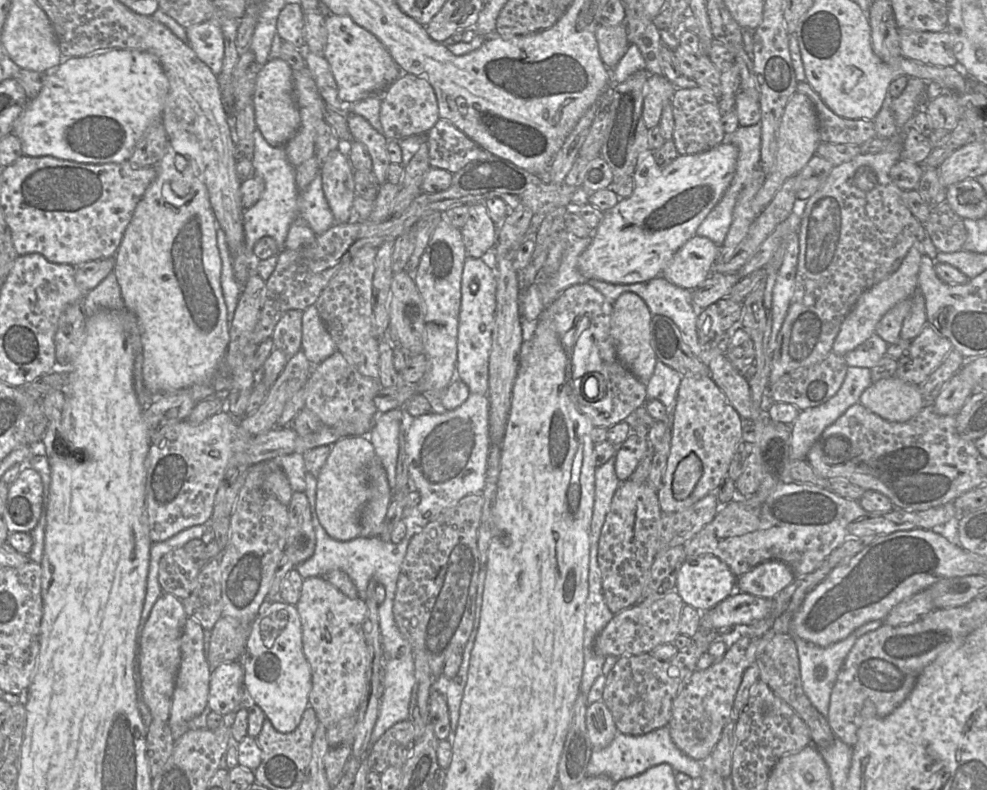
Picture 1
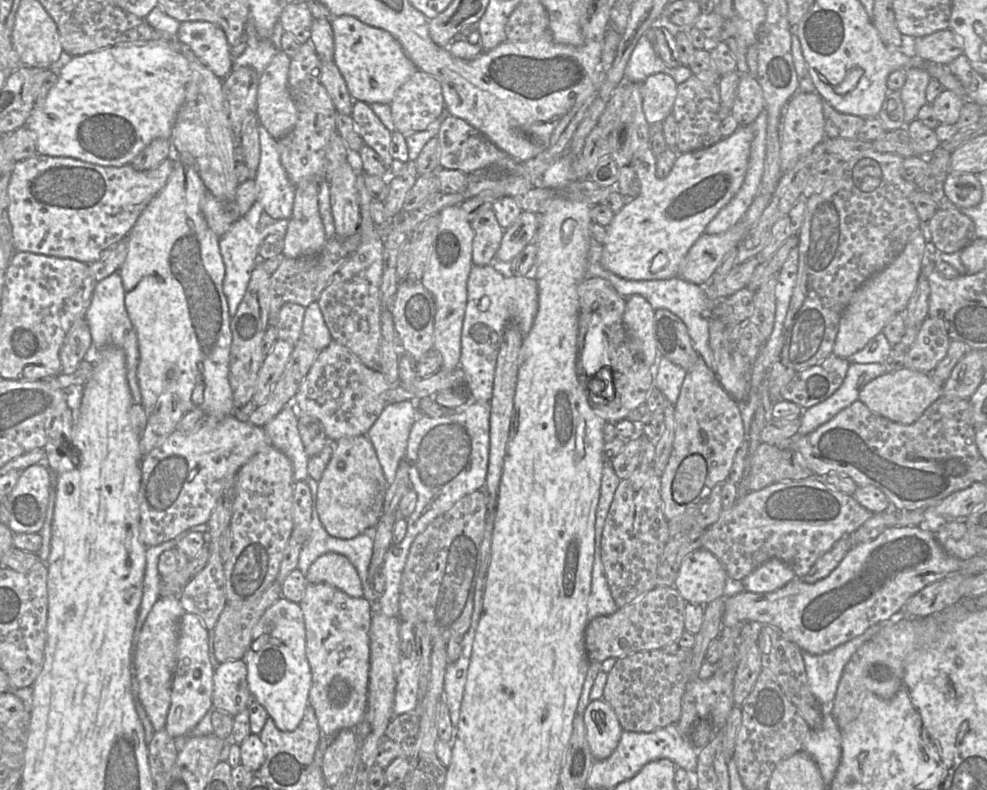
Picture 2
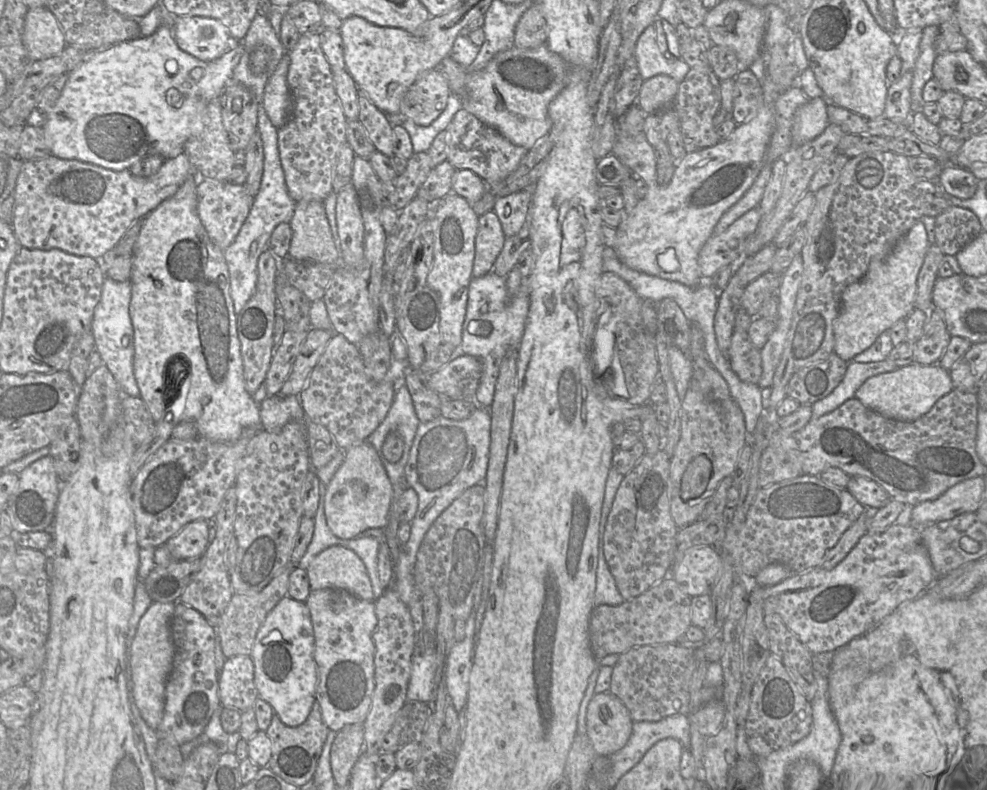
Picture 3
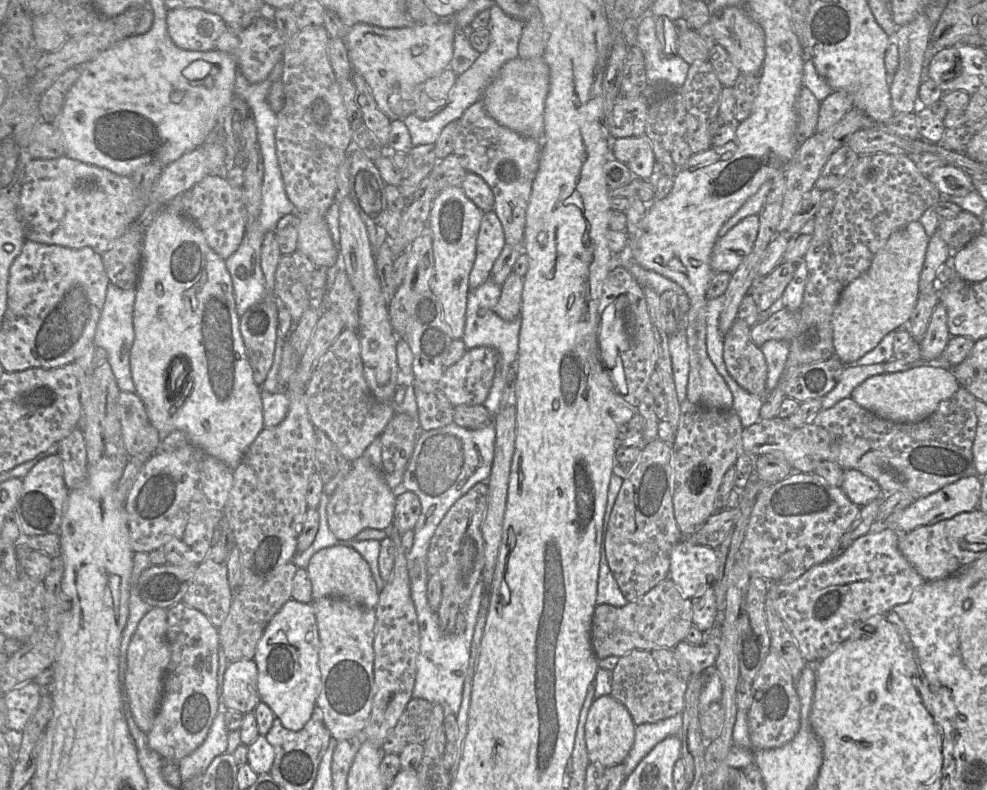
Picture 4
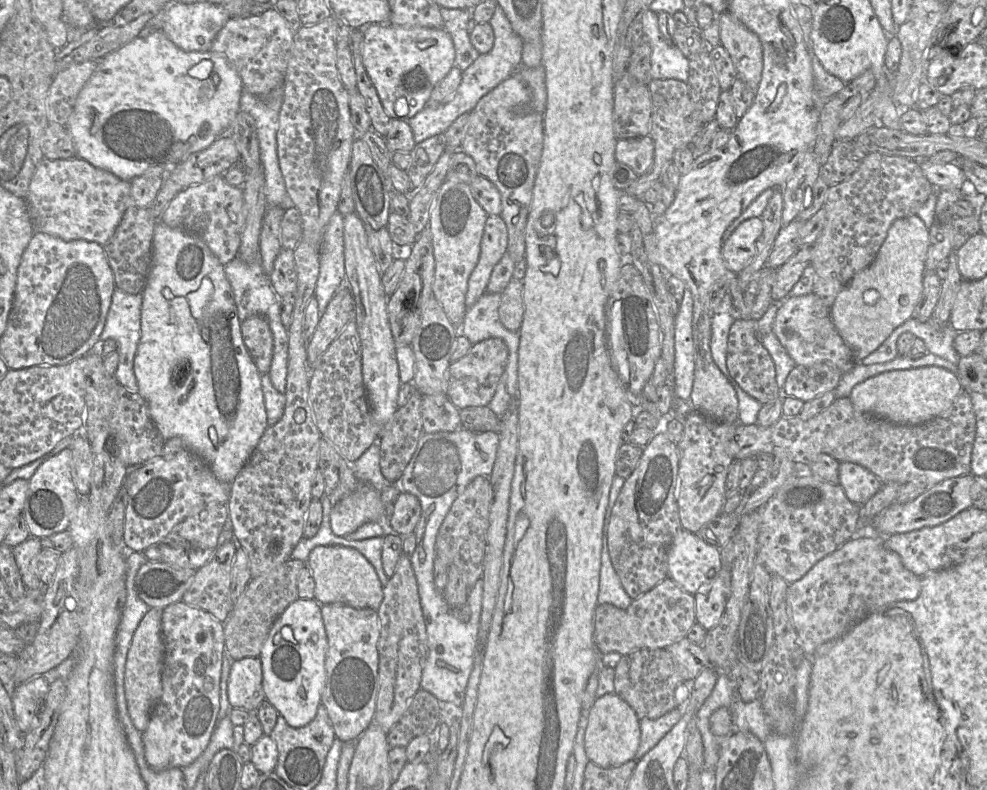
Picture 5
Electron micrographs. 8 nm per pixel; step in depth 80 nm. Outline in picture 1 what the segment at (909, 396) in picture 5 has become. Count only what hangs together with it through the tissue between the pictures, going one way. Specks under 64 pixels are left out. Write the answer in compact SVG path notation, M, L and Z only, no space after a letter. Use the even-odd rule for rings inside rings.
M896 376L881 379L865 389L859 403L885 420L907 422L926 404L920 386Z

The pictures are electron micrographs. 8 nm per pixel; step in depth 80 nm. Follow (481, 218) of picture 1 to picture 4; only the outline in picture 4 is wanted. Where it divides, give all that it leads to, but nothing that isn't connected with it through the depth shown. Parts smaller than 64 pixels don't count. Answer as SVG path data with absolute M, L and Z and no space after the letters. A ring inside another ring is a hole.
M494 210L483 213L476 240L476 256L469 275L469 289L489 280L492 267L505 246L502 224Z

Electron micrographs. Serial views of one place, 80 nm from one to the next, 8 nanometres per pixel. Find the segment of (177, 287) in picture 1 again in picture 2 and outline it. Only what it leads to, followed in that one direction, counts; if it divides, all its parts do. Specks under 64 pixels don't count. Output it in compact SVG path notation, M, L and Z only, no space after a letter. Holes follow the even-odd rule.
M177 157L165 186L129 232L127 255L118 272L125 291L125 307L138 337L137 379L141 404L147 414L153 411L157 402L176 402L184 414L201 409L207 416L206 423L217 423L238 409L229 382L232 333L228 302L223 292L225 267L219 237L209 228L201 212L201 199L206 191L194 168L181 163Z

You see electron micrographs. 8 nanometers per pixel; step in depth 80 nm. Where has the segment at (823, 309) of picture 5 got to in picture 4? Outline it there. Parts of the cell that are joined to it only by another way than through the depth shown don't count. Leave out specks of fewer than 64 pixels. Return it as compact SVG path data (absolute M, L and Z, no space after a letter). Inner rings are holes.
M786 308L773 313L766 321L751 327L751 339L759 347L768 340L790 342L798 331L798 313Z

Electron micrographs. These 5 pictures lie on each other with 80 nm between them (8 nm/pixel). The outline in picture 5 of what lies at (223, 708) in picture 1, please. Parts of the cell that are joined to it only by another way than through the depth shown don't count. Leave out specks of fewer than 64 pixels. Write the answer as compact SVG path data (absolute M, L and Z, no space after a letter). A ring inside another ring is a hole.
M259 657L235 660L228 679L227 694L232 709L256 711L266 701Z

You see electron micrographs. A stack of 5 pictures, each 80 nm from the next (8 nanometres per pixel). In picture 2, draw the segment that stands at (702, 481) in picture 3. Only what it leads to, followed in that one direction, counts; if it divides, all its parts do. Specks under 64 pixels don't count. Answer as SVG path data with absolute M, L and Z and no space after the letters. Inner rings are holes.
M691 454L679 465L672 484L672 493L678 504L689 503L702 491L708 469L700 454Z

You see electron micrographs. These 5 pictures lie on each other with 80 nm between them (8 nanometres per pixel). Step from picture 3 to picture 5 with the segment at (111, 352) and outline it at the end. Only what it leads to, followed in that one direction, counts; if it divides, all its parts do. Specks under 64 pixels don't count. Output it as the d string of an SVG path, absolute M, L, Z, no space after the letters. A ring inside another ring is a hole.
M116 287L113 291L105 325L100 335L101 342L107 339L113 339L116 342L119 362L114 377L127 390L134 393L139 391L134 373L134 357L141 335L141 307L141 294L129 294Z

